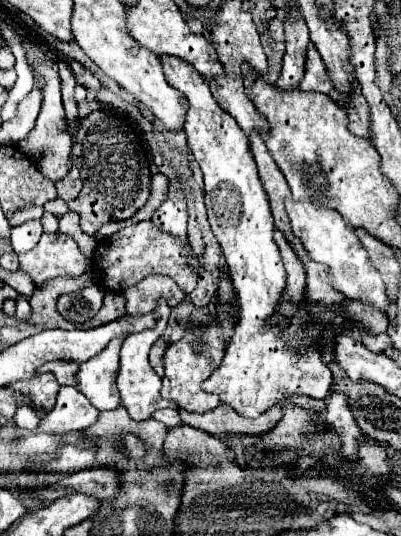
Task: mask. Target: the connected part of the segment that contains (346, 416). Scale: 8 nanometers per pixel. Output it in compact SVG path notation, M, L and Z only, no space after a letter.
M331 393L325 411L321 411L319 419L333 427L343 443L341 455L347 459L357 459L357 439L361 437L361 429L357 427L345 393Z

